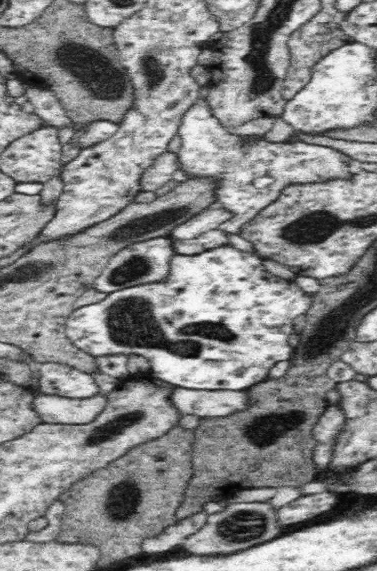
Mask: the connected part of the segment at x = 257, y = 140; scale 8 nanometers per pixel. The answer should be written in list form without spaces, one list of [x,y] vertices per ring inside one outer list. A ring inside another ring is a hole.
[[[207,98],[191,105],[182,115],[177,134],[182,139],[177,168],[188,175],[188,180],[208,180],[212,184],[211,207],[230,215],[229,221],[219,226],[226,234],[238,234],[245,222],[270,205],[290,183],[349,174],[346,155],[333,148],[301,141],[275,143],[262,136],[232,134],[212,113]]]

